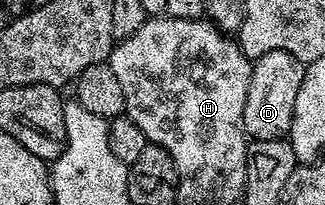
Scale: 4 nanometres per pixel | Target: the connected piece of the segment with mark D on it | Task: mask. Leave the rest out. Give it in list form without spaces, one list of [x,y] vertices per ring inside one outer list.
[[[283,50],[264,52],[264,56],[253,59],[250,67],[248,96],[244,100],[244,132],[247,139],[276,140],[286,138],[292,128],[292,116],[296,108],[296,92],[306,75],[306,66]]]

